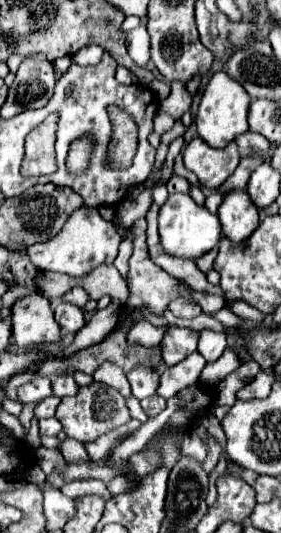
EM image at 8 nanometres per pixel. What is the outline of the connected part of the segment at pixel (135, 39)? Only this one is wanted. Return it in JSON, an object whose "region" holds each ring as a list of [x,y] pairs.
{"region":[[[139,25],[139,27],[135,27],[133,31],[127,31],[125,37],[127,37],[125,45],[127,45],[127,51],[129,51],[131,59],[133,59],[137,65],[147,67],[151,55],[149,55],[149,33],[147,33],[145,25]]]}

